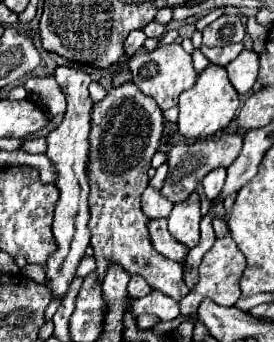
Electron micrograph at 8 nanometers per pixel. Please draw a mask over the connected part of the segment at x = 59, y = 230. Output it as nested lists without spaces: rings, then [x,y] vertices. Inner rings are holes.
[[[56,67],[54,77],[62,89],[62,93],[66,95],[66,115],[64,121],[60,123],[60,127],[56,127],[54,131],[48,133],[46,141],[48,141],[48,149],[46,155],[54,161],[56,171],[58,171],[58,179],[56,179],[56,187],[60,191],[60,199],[54,211],[54,237],[56,237],[56,253],[52,255],[52,259],[48,259],[46,263],[46,279],[48,279],[48,287],[52,291],[54,297],[62,299],[68,291],[70,281],[74,279],[76,267],[80,263],[80,259],[86,253],[86,247],[90,243],[90,231],[88,231],[88,179],[84,175],[84,165],[88,161],[88,133],[90,133],[90,109],[92,109],[92,101],[88,97],[88,85],[92,83],[90,75],[82,69],[76,67]]]

